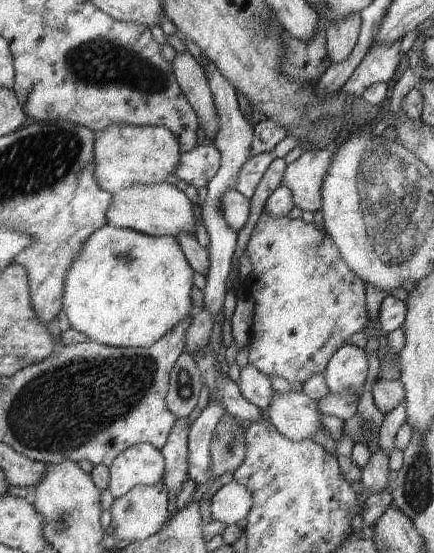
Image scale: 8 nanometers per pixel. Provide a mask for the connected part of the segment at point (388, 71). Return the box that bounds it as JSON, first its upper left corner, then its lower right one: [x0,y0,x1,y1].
[339,42,402,99]

